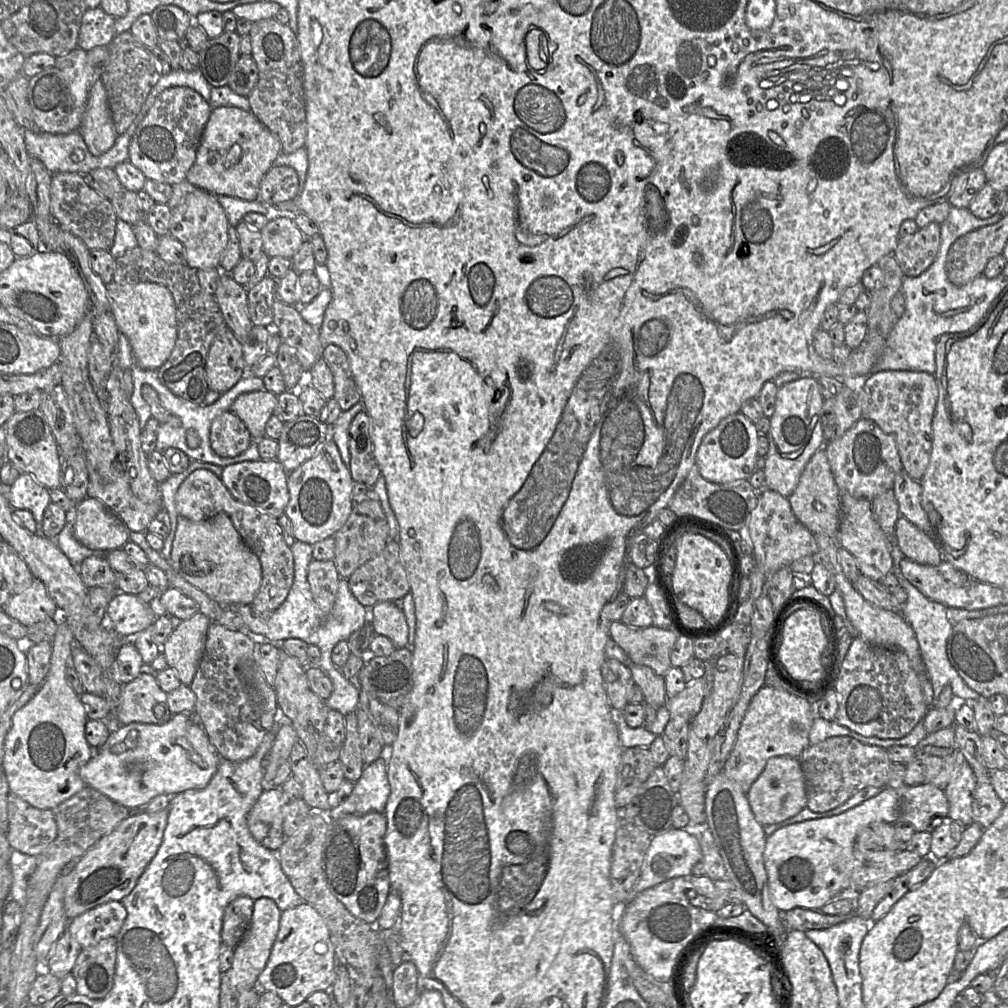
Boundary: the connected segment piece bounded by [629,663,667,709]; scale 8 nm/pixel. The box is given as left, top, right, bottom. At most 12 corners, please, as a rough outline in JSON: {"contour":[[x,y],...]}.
{"contour":[[629,665],[644,703],[659,709],[667,697],[665,679],[647,666]]}

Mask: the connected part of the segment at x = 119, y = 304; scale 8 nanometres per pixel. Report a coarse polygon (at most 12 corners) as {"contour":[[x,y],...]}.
{"contour":[[106,288],[135,362],[158,370],[177,338],[170,290]]}

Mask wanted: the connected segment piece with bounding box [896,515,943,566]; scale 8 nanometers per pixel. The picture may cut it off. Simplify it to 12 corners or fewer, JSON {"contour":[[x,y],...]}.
{"contour":[[903,515],[896,543],[906,558],[937,566],[943,560],[933,538]]}

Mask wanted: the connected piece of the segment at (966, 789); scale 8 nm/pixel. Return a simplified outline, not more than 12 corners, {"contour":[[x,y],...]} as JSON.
{"contour":[[967,761],[944,793],[948,817],[964,827],[973,823],[976,777]]}

